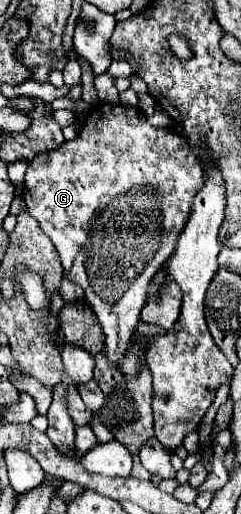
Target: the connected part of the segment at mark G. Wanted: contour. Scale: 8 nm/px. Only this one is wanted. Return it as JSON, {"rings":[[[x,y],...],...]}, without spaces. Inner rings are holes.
{"rings":[[[99,102],[87,112],[73,140],[29,162],[25,174],[27,212],[39,222],[43,234],[59,252],[65,278],[85,290],[85,298],[107,336],[105,348],[111,362],[123,362],[123,352],[147,302],[147,288],[173,256],[177,238],[189,220],[193,198],[203,184],[205,172],[187,140],[169,128],[153,128],[139,108],[125,104]]]}

